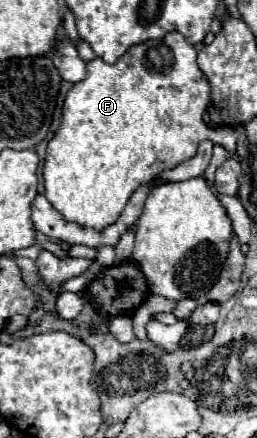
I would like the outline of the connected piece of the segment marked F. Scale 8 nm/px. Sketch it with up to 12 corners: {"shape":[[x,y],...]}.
{"shape":[[179,32],[87,62],[47,146],[65,220],[101,232],[203,140]]}

